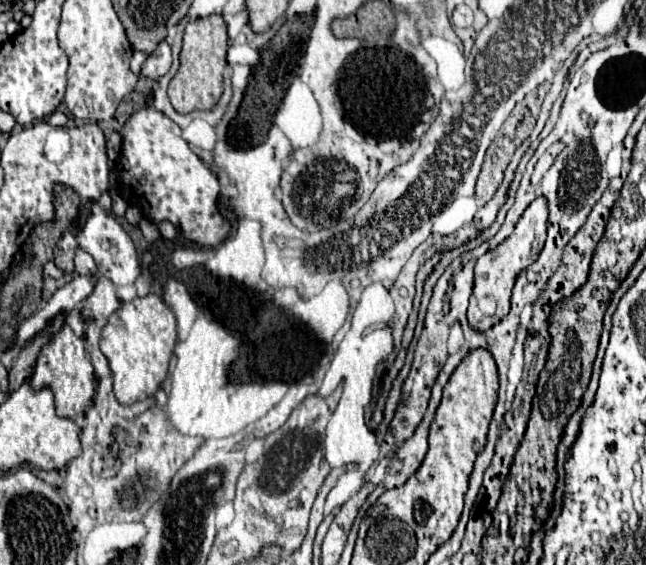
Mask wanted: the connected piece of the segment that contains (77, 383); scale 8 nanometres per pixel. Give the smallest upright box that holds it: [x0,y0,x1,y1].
[30,325,94,419]

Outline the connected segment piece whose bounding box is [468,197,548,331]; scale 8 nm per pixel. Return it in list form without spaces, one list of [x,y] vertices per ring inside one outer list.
[[[536,197],[518,219],[512,235],[506,237],[498,247],[486,251],[476,261],[474,293],[470,297],[470,307],[468,307],[468,321],[474,329],[486,331],[490,325],[498,323],[510,311],[512,285],[518,273],[538,259],[546,241],[546,225],[548,225],[548,203],[544,197]]]

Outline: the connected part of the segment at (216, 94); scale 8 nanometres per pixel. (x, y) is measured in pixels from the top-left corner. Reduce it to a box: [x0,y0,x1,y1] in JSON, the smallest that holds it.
[168,15,228,113]

